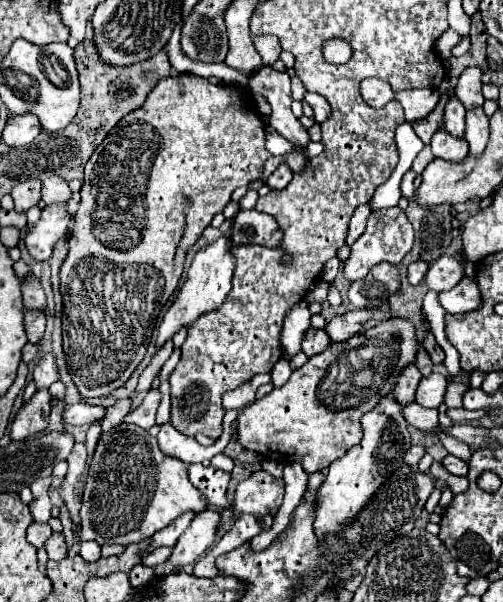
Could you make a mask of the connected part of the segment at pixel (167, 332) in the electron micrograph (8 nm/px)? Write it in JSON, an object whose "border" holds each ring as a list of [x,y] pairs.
{"border":[[[228,235],[220,237],[218,241],[202,247],[190,269],[188,269],[188,279],[186,283],[182,285],[180,293],[176,295],[174,303],[170,305],[170,309],[166,311],[162,323],[160,323],[160,329],[158,329],[158,341],[156,341],[156,349],[166,341],[170,339],[182,325],[190,325],[194,319],[198,319],[202,313],[208,313],[216,307],[220,307],[226,299],[226,295],[230,293],[230,287],[232,287],[232,271],[234,271],[234,255],[232,255],[232,245],[230,245],[230,239]]]}

